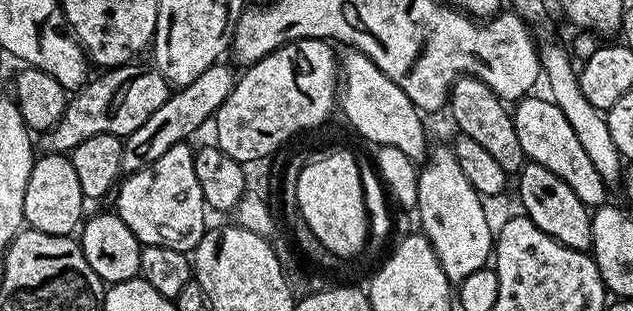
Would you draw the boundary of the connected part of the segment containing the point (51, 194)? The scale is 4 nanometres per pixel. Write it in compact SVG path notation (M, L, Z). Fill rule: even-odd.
M40 154L33 161L30 180L26 180L25 223L38 232L71 235L85 217L84 205L86 199L82 187L78 185L71 157L68 154Z

